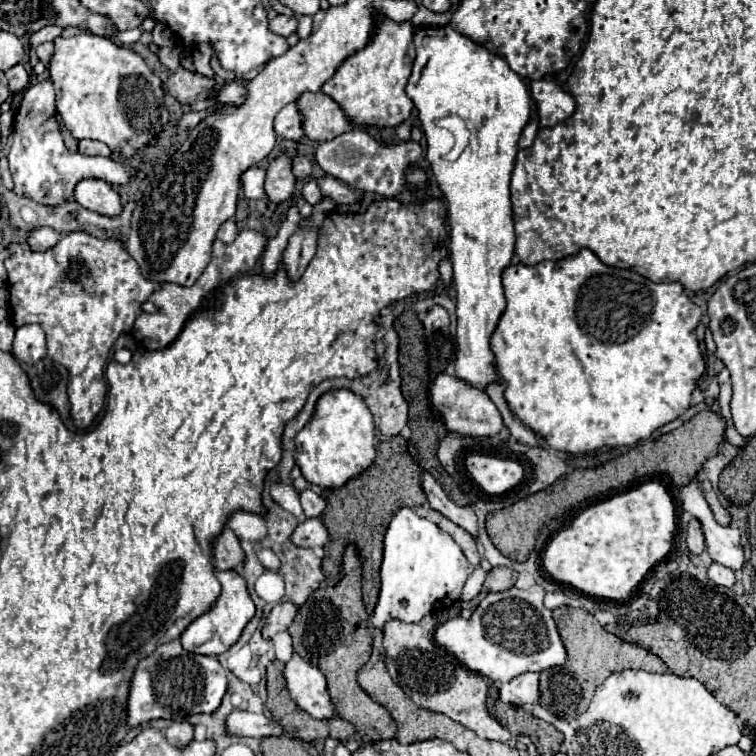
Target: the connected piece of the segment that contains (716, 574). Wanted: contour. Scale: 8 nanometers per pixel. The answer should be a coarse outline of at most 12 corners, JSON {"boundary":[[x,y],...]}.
{"boundary":[[717,562],[709,566],[709,578],[723,588],[735,586],[735,572]]}

